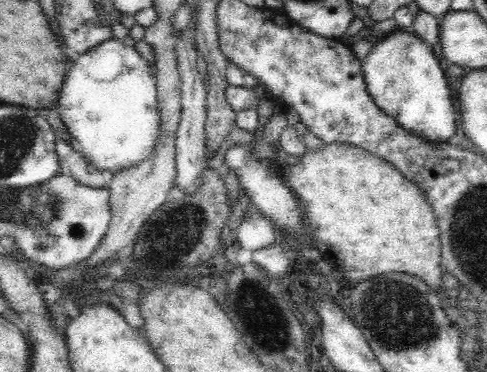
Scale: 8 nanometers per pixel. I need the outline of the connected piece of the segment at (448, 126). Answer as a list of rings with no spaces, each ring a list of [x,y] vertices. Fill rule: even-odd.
[[[391,27],[371,48],[371,51],[362,59],[362,70],[366,81],[366,88],[375,105],[387,115],[395,118],[395,121],[408,130],[428,142],[447,142],[455,133],[455,109],[451,101],[451,91],[445,79],[445,73],[439,66],[433,46],[427,45],[419,39],[411,30]]]

